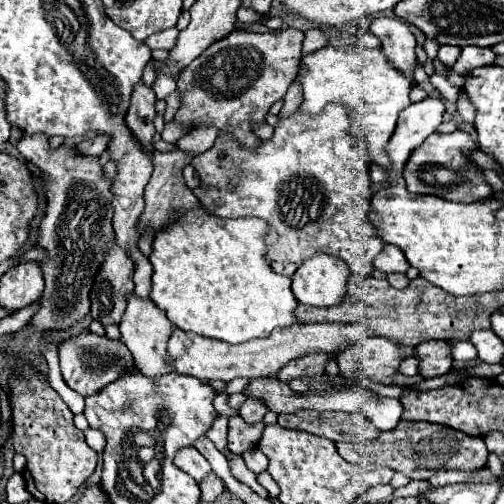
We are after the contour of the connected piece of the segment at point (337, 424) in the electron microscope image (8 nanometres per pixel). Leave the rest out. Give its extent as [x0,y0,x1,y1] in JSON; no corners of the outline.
[277,411,379,443]

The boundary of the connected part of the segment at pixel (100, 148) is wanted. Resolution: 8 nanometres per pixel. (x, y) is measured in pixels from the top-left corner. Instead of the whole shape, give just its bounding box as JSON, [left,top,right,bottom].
[77,133,111,157]

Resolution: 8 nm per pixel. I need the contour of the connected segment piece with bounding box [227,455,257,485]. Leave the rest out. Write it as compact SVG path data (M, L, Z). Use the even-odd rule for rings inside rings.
M227 455L227 461L229 461L229 467L231 467L231 473L237 481L241 483L247 483L247 485L255 485L255 473L247 469L245 461L241 455Z

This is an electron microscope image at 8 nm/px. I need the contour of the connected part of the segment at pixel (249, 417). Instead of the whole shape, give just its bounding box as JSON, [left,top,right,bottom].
[239,399,267,425]

